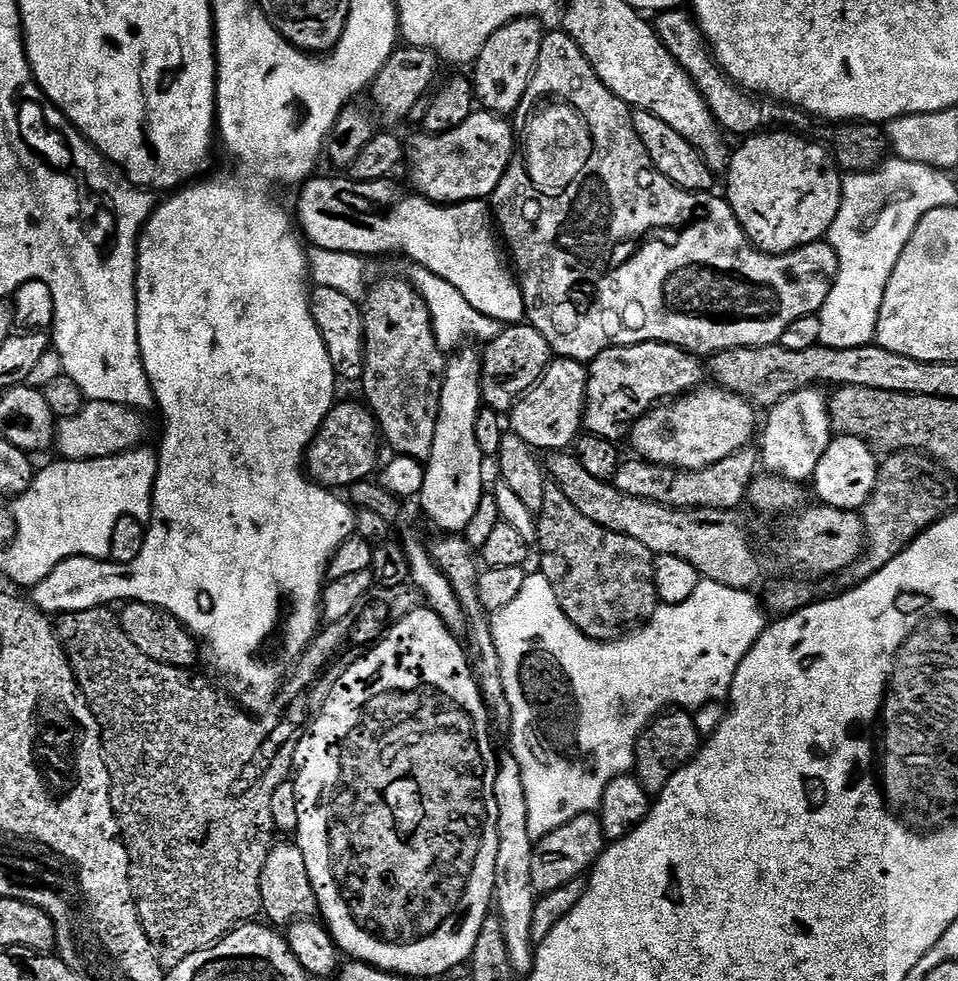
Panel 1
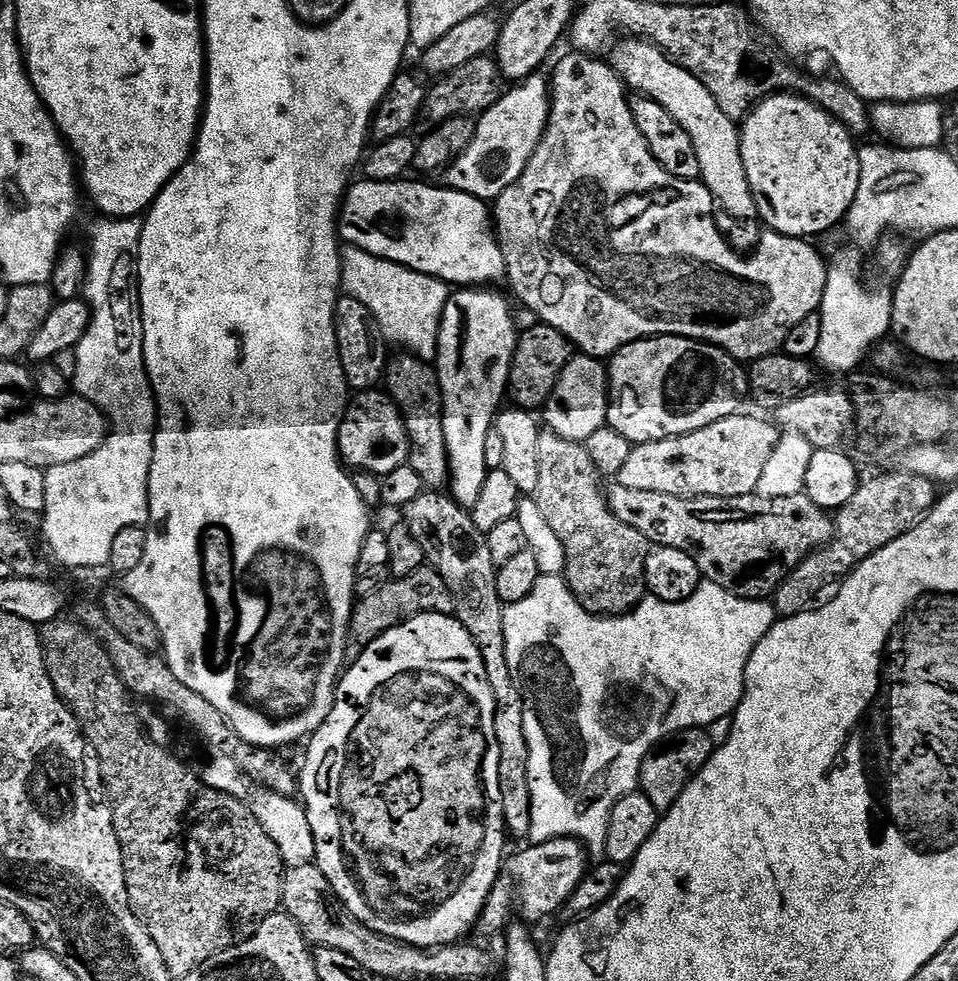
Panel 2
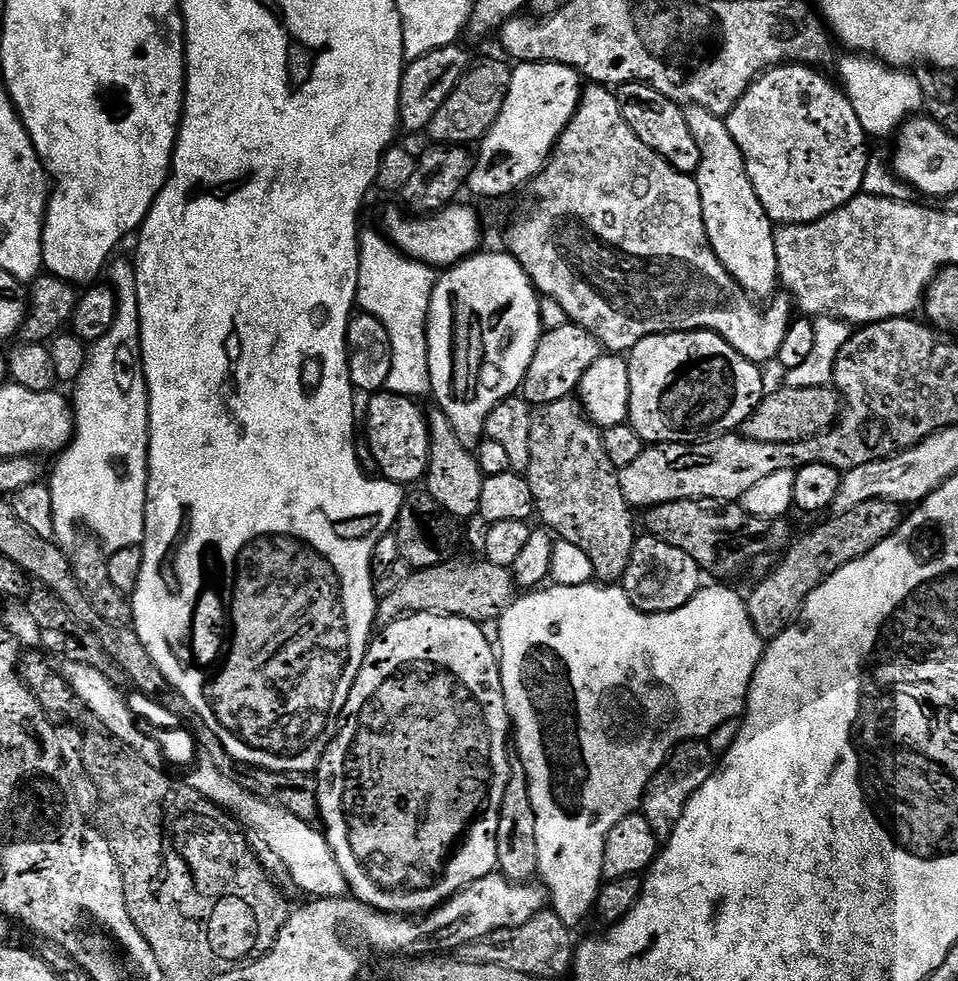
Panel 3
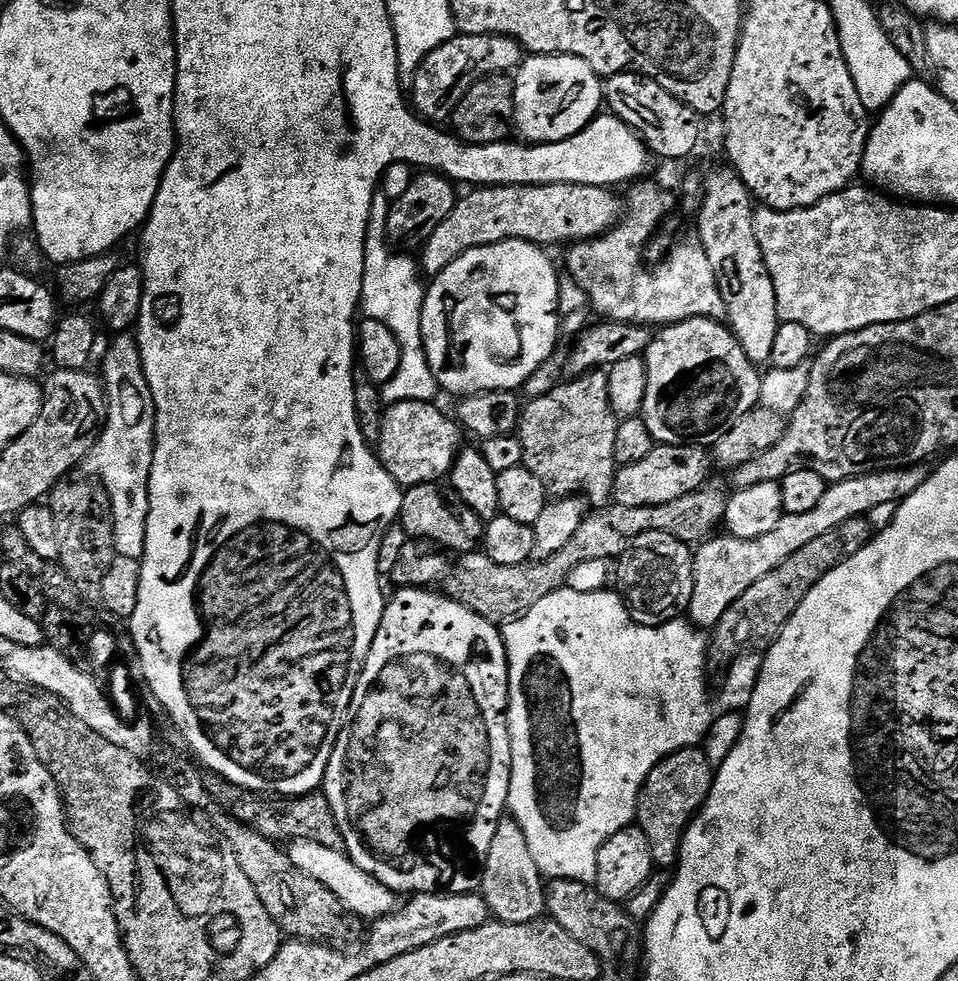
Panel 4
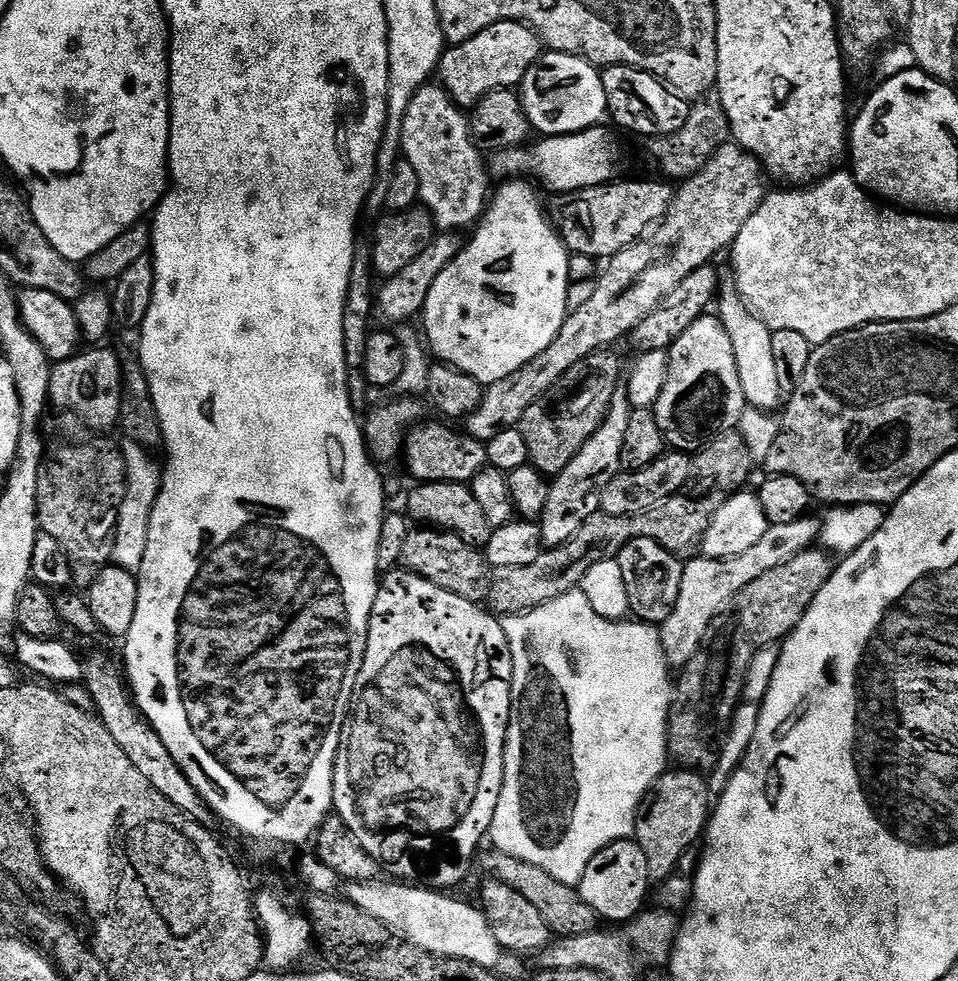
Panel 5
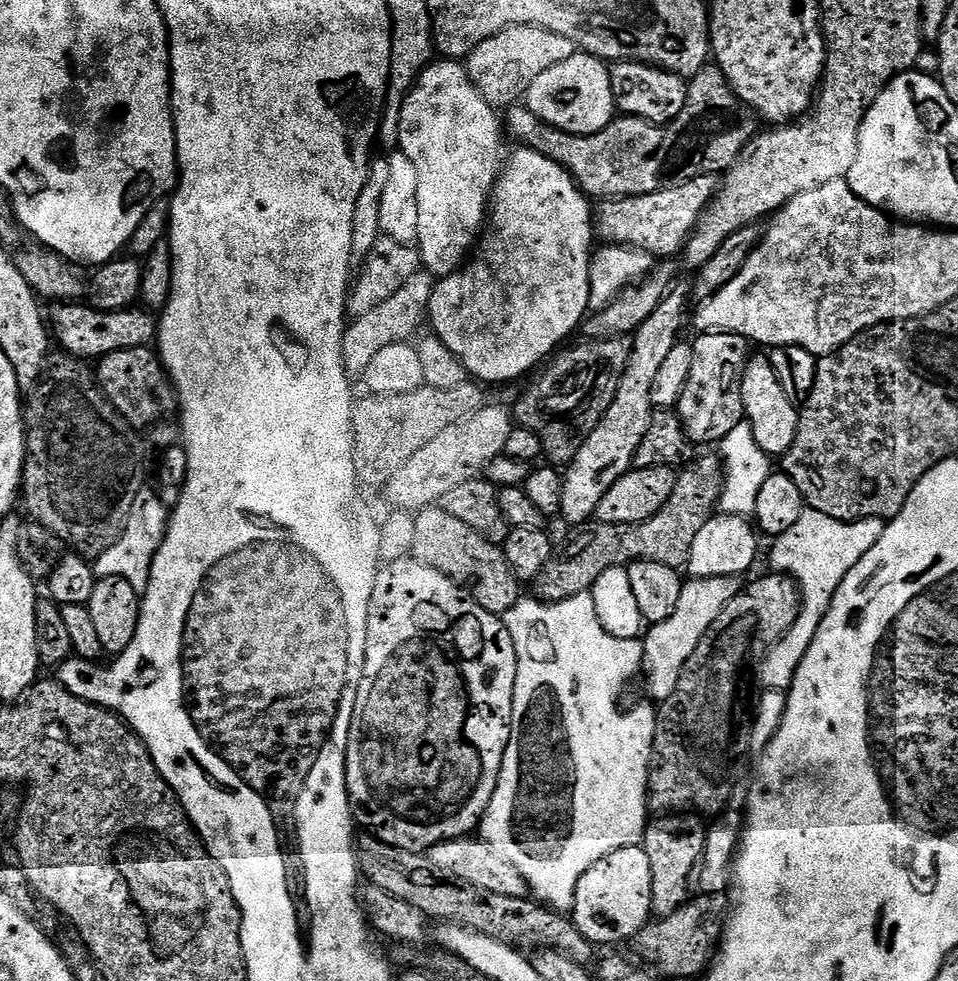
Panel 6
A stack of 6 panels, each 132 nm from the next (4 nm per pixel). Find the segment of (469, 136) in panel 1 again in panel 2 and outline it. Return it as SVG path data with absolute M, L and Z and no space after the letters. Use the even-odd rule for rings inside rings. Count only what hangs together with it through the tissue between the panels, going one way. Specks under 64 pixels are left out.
M543 75L529 76L509 87L490 110L476 120L476 133L466 150L448 165L443 183L455 192L465 192L485 202L495 202L526 170L544 136L550 107L550 84Z

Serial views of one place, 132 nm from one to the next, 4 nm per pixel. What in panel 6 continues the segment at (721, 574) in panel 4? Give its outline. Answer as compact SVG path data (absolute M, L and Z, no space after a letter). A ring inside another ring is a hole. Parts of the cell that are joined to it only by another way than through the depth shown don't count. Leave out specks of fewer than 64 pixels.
M723 576L722 578L688 578L684 580L682 595L678 597L678 607L674 614L666 618L666 622L658 622L647 629L643 637L644 667L642 676L648 679L648 692L656 702L663 702L674 694L678 686L678 678L682 678L682 670L686 662L690 662L690 654L698 650L698 642L714 626L718 614L736 597L742 587L741 577Z

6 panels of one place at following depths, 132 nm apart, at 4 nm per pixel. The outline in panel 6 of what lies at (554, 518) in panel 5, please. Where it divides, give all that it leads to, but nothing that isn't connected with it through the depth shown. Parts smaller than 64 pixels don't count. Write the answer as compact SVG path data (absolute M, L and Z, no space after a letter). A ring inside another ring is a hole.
M678 284L669 287L664 294L664 301L656 307L654 314L650 314L650 318L646 318L646 322L642 322L642 326L636 329L632 336L632 357L622 374L622 382L618 382L618 394L614 394L614 402L610 402L606 414L598 422L590 438L582 442L582 450L578 450L563 473L560 516L571 526L589 523L595 517L598 502L602 502L606 490L610 490L610 486L614 486L614 482L618 482L618 478L625 476L633 467L636 451L646 434L646 426L650 426L654 411L654 378L658 378L662 362L666 362L670 350L674 350L681 339L680 327L688 312L689 285Z

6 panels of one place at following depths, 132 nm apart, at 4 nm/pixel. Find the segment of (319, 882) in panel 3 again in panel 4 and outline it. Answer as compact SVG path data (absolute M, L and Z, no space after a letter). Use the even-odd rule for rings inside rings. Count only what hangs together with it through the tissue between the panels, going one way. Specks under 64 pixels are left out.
M294 840L286 848L290 862L302 870L302 874L310 874L317 882L322 882L342 906L346 906L353 916L359 916L361 921L375 922L381 916L389 916L398 907L397 893L390 891L386 886L382 886L373 876L358 870L354 862L348 857L347 852L339 847L330 848L328 846L318 846L316 842L306 842L305 840Z

